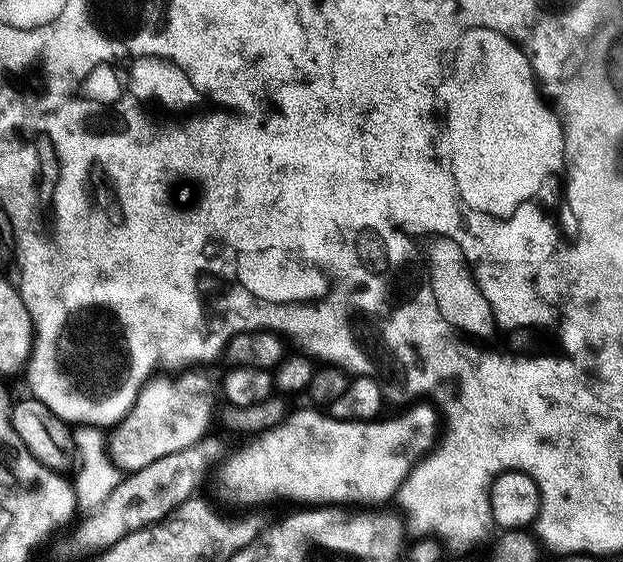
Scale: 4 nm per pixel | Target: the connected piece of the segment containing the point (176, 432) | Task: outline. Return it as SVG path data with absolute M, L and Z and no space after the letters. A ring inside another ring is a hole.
M183 369L180 371L183 372L176 379L166 379L163 376L166 374L163 373L148 379L146 385L139 391L139 396L131 412L117 424L110 434L110 456L119 471L130 473L137 469L145 469L145 465L153 465L153 461L161 461L161 457L169 457L171 453L177 453L181 449L189 449L189 445L201 441L212 430L211 414L215 411L216 384L215 387L211 384L210 377L203 372L206 370Z

